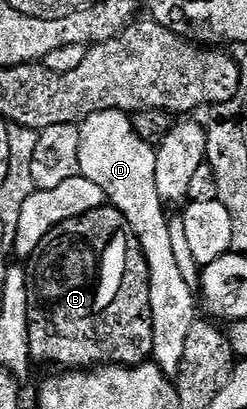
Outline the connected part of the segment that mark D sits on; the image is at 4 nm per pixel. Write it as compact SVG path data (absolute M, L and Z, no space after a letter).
M100 111L88 115L79 124L77 170L87 181L95 181L95 185L103 189L106 200L115 209L119 209L119 213L123 213L125 224L132 229L133 236L139 241L149 270L149 304L153 322L151 359L162 374L173 377L183 361L183 345L187 341L191 325L198 318L199 303L191 285L183 281L175 253L171 249L169 219L155 185L156 156L154 144L137 136L132 118L126 112Z

